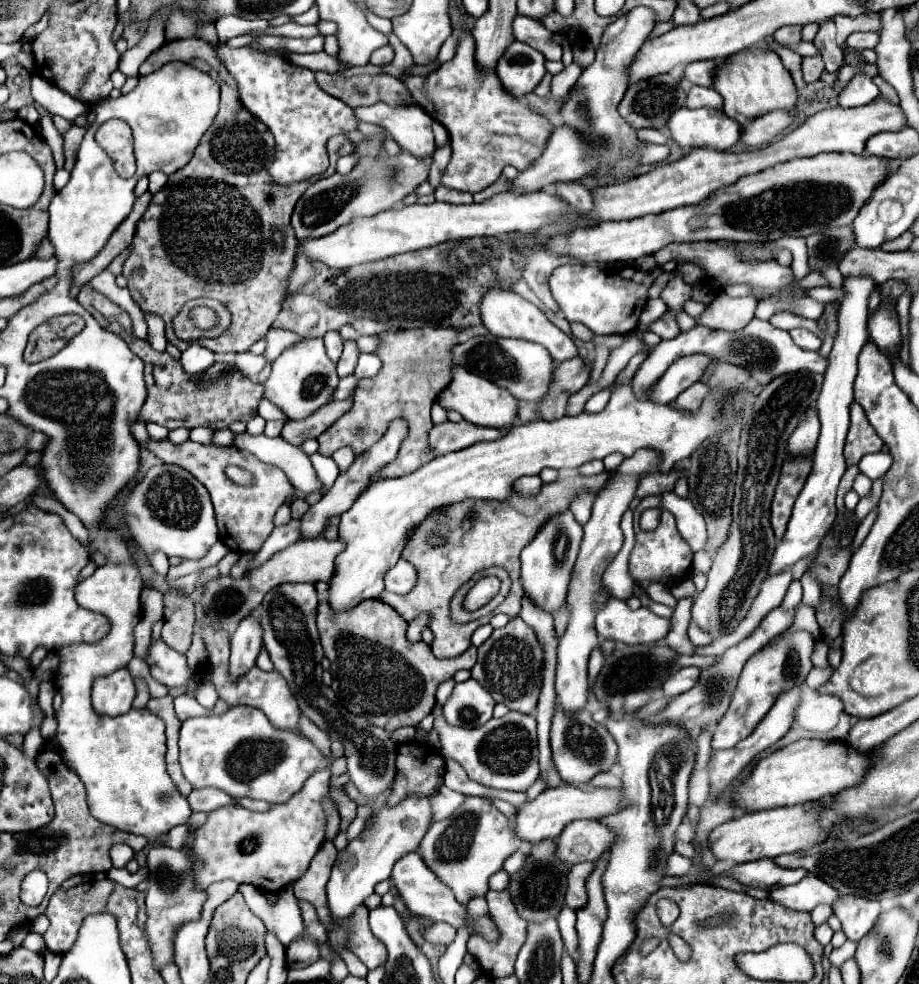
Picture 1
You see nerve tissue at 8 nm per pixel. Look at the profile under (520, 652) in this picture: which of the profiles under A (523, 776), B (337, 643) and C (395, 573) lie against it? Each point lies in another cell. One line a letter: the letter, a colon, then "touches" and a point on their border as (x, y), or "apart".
A: touches (522, 712)
B: touches (476, 658)
C: apart

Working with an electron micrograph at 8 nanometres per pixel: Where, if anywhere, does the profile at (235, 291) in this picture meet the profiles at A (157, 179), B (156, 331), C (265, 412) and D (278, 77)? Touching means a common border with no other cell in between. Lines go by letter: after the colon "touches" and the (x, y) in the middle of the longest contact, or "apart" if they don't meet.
A: touches (163, 187)
B: touches (158, 315)
C: apart
D: touches (255, 118)

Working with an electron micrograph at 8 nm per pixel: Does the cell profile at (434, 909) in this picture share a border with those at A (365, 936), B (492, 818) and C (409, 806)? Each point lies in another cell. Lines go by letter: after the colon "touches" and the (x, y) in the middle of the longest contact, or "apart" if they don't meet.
A: apart
B: touches (440, 880)
C: touches (399, 859)

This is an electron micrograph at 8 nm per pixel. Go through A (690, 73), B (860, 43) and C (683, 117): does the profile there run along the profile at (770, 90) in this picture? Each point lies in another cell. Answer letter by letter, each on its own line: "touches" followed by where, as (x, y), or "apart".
A: touches (712, 73)
B: apart
C: touches (731, 117)

